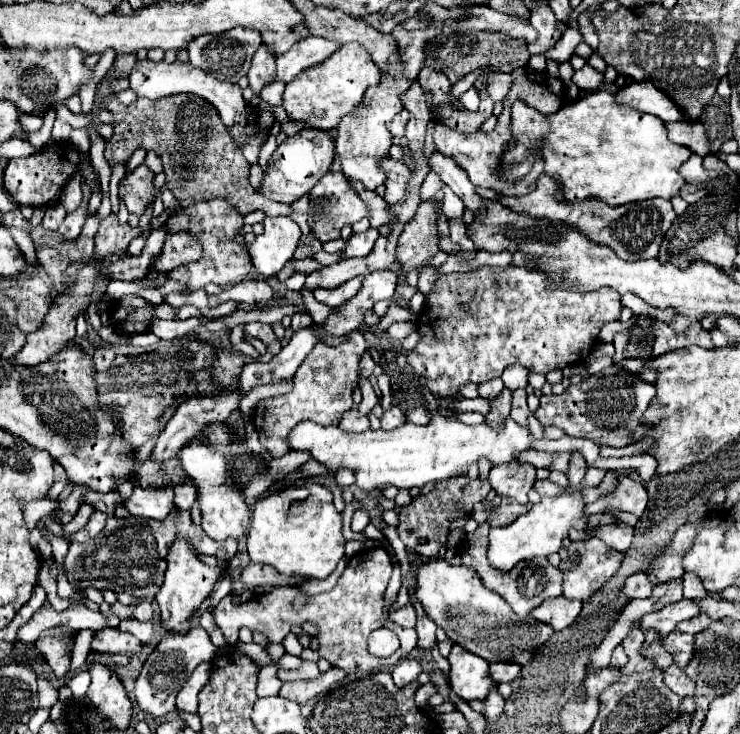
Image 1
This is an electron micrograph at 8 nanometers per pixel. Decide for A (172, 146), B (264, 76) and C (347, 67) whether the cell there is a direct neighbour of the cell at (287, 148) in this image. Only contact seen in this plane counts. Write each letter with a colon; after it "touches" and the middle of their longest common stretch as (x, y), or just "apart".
A: touches (267, 197)
B: apart
C: touches (317, 128)

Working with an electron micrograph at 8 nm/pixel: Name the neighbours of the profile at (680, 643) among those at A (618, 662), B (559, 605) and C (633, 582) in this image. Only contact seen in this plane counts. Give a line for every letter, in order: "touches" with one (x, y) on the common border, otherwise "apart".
A: apart
B: apart
C: apart

